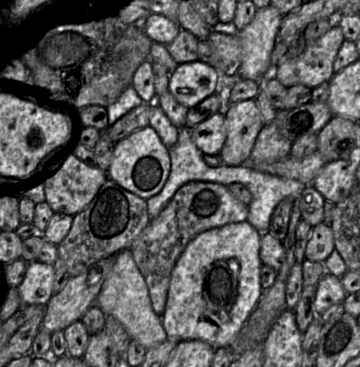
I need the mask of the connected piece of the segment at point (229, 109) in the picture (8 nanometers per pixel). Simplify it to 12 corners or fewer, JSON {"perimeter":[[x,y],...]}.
{"perimeter":[[255,99],[227,103],[219,157],[247,164],[265,124]]}

